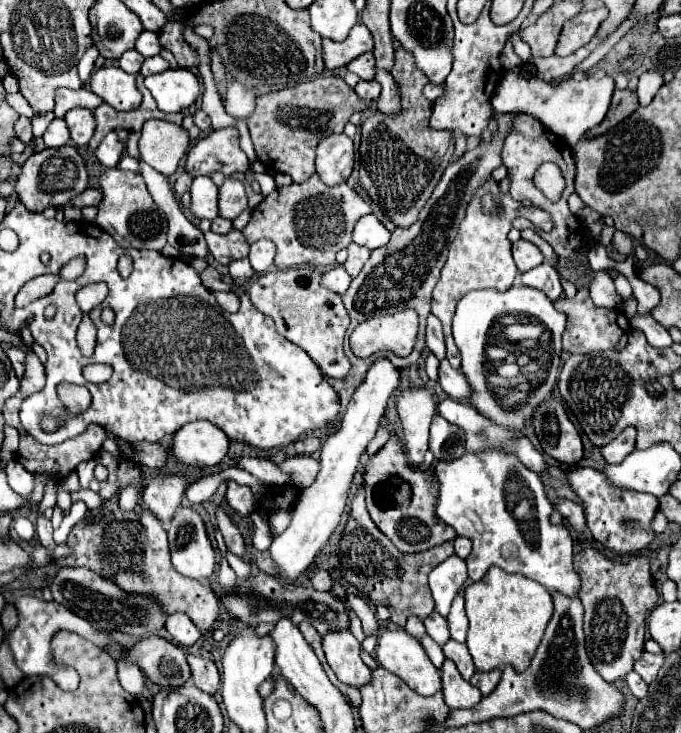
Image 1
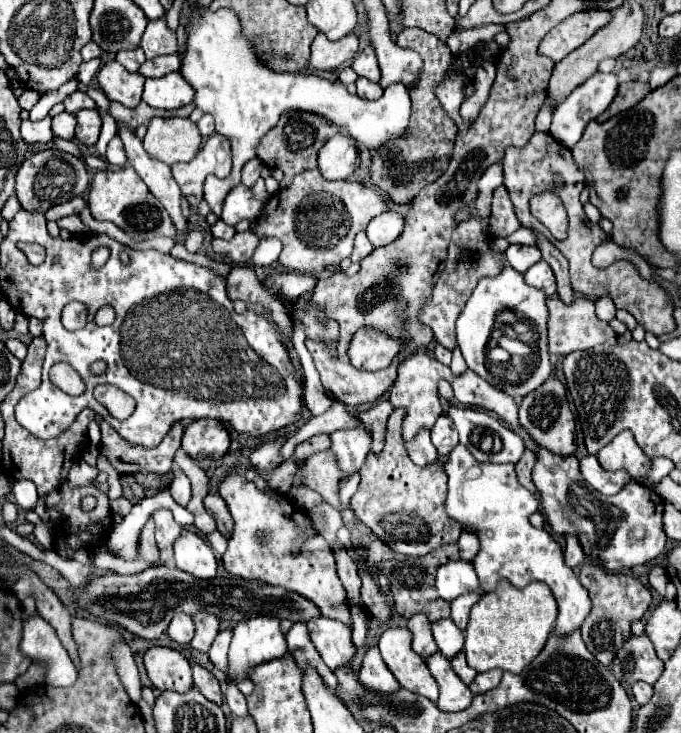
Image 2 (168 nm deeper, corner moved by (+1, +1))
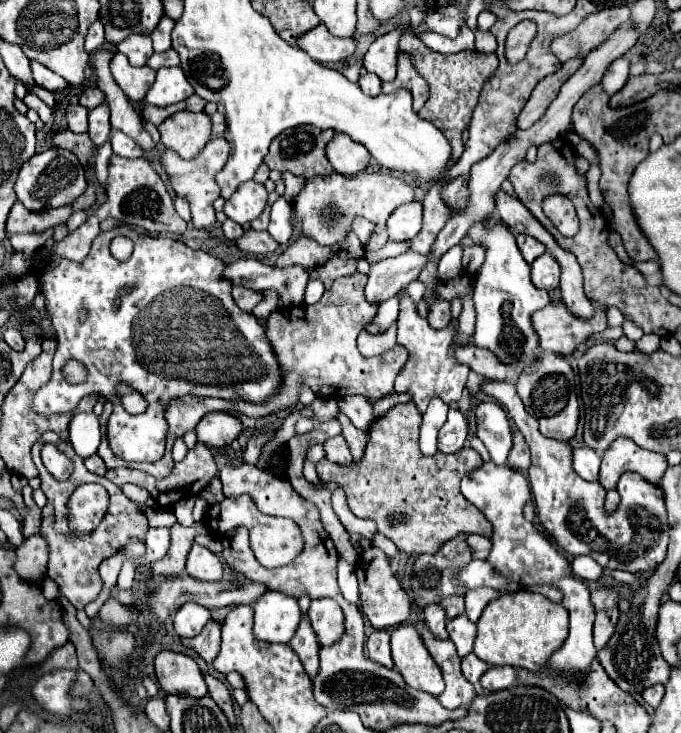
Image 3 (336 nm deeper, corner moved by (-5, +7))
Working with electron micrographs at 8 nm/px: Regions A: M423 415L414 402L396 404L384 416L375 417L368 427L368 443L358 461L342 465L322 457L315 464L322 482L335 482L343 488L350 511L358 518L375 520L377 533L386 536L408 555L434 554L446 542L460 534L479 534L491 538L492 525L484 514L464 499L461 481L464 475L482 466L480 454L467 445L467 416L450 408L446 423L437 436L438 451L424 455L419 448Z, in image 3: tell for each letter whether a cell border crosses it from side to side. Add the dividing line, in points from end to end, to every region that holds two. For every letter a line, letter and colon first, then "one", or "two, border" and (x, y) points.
A: two, border (466, 445), (453, 453), (438, 451)

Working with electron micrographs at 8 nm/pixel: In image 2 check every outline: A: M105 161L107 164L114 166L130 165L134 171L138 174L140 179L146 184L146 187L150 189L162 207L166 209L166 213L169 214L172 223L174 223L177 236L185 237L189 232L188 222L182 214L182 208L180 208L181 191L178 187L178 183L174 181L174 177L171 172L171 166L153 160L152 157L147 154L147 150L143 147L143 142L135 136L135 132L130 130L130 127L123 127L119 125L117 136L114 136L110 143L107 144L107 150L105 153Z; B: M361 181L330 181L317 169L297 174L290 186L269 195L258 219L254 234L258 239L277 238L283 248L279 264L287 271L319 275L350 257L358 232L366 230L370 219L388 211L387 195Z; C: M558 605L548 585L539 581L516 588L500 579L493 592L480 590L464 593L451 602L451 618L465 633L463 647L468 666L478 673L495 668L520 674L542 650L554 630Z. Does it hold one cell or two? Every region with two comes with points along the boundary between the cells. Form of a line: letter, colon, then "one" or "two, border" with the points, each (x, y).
A: two, border (117, 136), (123, 144), (127, 164)
B: one
C: two, border (483, 593), (471, 606), (464, 631)

